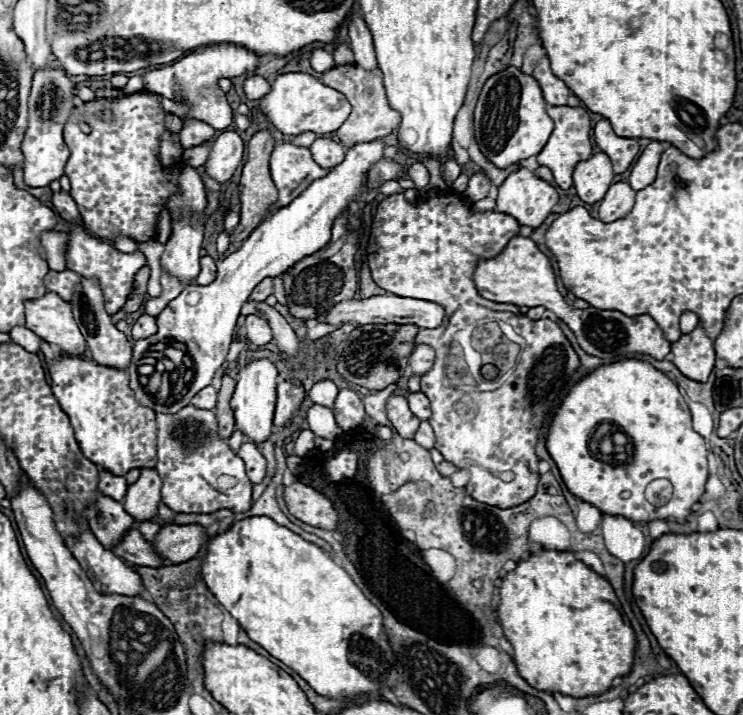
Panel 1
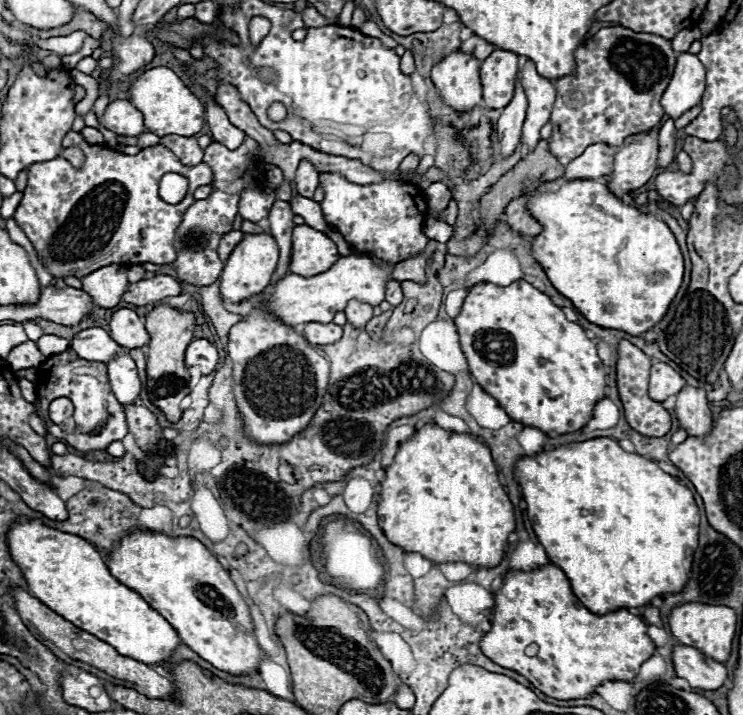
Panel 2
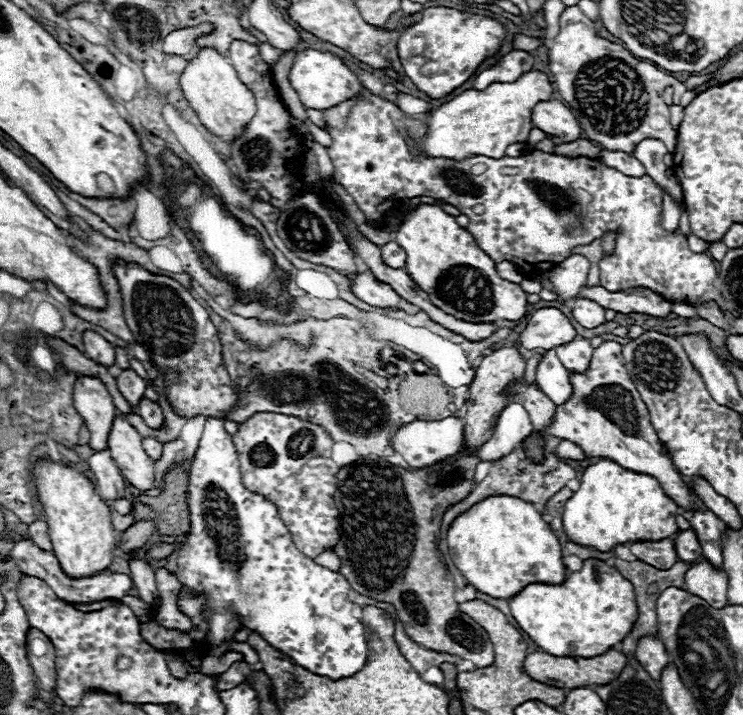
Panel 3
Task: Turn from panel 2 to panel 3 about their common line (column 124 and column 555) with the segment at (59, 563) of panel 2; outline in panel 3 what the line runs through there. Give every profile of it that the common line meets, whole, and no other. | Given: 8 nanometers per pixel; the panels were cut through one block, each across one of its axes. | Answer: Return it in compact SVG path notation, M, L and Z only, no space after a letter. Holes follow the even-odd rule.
M590 558L584 562L580 572L570 572L564 584L552 586L552 584L532 584L526 586L516 598L510 602L512 616L520 624L520 628L548 654L552 656L582 656L582 658L594 658L604 652L608 652L614 644L622 642L626 634L632 630L634 622L638 620L638 606L636 606L636 594L634 586L622 578L622 574L608 566L602 560Z

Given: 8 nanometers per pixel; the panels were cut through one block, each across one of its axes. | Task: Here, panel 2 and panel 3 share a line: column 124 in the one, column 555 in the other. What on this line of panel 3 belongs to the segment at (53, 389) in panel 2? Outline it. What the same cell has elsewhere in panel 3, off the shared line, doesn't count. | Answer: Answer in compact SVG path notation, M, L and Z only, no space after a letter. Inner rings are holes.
M612 340L602 342L602 346L592 354L590 368L584 374L572 374L572 386L574 396L564 406L556 408L556 418L548 428L548 434L576 442L586 456L612 458L628 470L652 474L660 482L662 490L684 510L704 508L704 504L692 492L690 484L674 466L672 456L660 442L656 430L652 428L646 404L642 402L640 392L636 390L636 384L626 370L622 344Z

